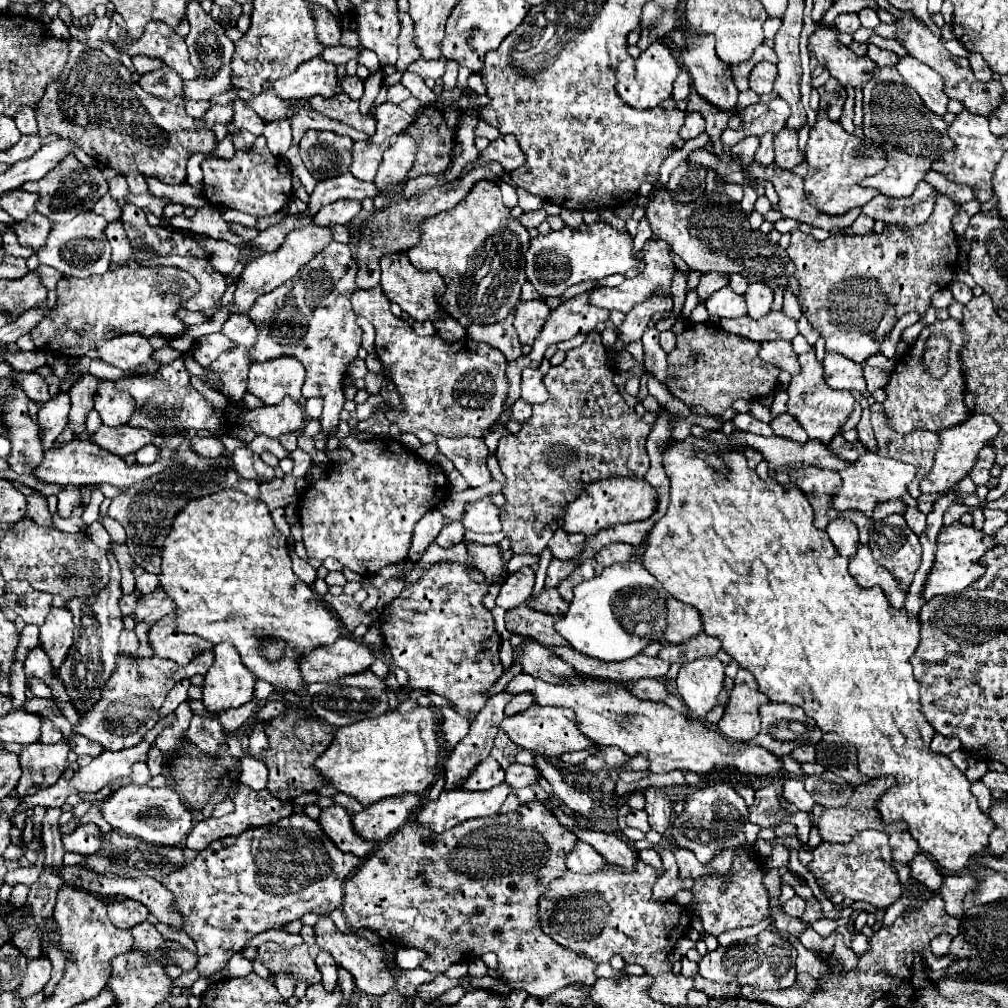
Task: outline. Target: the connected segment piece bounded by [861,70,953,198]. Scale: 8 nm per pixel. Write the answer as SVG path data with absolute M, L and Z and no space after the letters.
M877 70L873 78L863 86L863 134L865 138L883 144L887 152L887 166L879 174L865 178L863 186L877 188L885 196L911 196L925 174L931 170L935 158L953 150L953 140L947 134L949 124L933 114L907 84L881 82Z

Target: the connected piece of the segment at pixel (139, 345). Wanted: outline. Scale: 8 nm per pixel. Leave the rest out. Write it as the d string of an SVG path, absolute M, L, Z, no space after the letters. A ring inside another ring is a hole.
M123 334L111 340L97 342L99 358L115 368L135 370L141 368L143 374L155 374L157 364L151 364L151 344L139 334Z

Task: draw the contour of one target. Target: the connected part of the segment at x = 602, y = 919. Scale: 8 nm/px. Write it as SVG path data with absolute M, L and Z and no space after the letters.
M643 862L635 870L623 870L621 866L605 864L597 874L583 876L571 874L571 878L561 880L561 890L551 884L541 896L539 914L541 928L561 946L575 950L581 956L591 958L593 962L609 962L613 954L623 956L629 964L639 964L655 978L649 995L654 1000L661 1000L671 1006L687 1002L691 990L691 980L673 976L667 962L669 952L673 952L677 940L689 928L690 914L684 912L682 905L674 902L655 902L651 898L651 888L655 882L655 870Z

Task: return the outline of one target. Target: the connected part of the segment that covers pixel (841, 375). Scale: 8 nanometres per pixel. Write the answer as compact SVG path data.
M829 352L823 360L825 380L837 390L865 390L863 366L839 352Z

